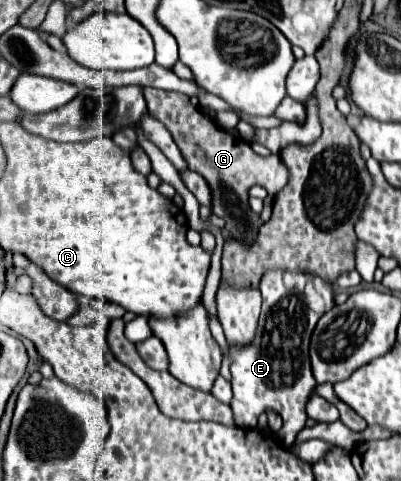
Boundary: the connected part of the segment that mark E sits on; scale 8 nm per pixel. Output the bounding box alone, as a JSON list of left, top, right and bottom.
[228,268,340,446]

